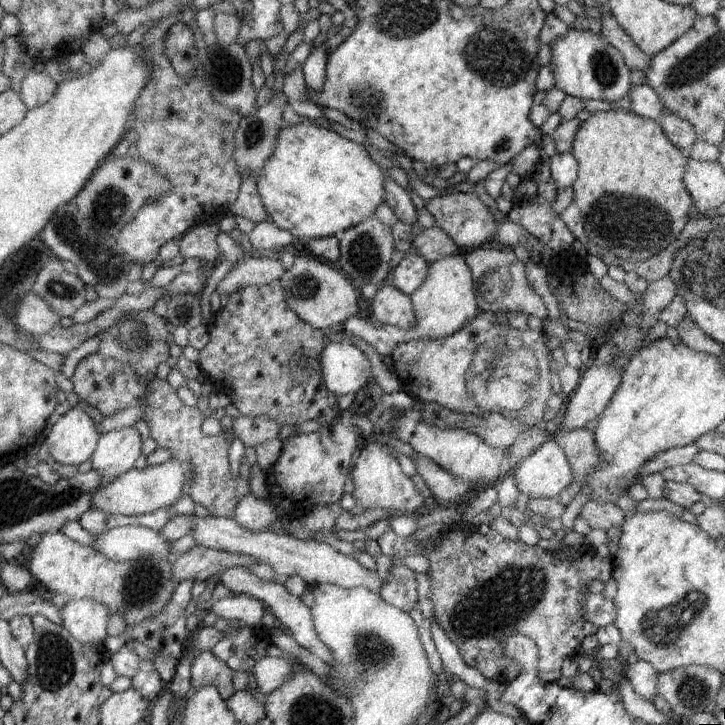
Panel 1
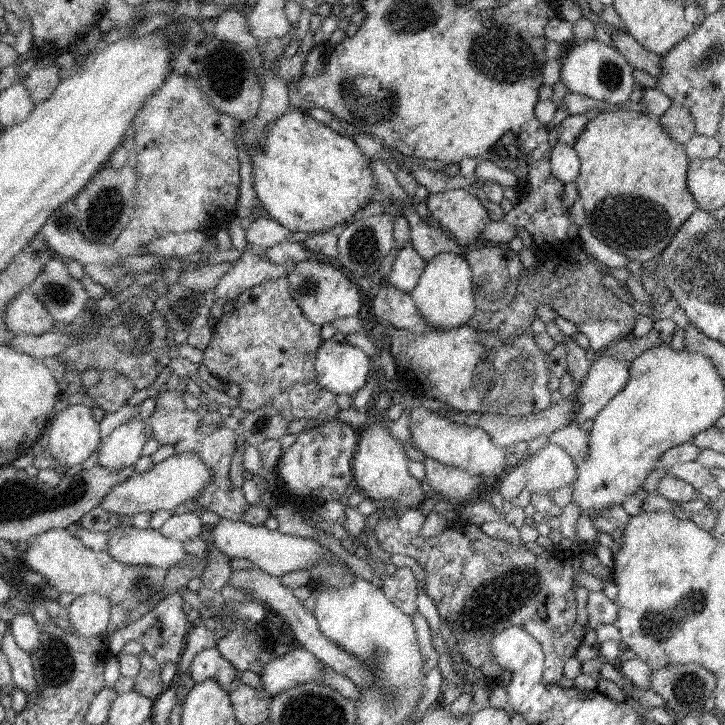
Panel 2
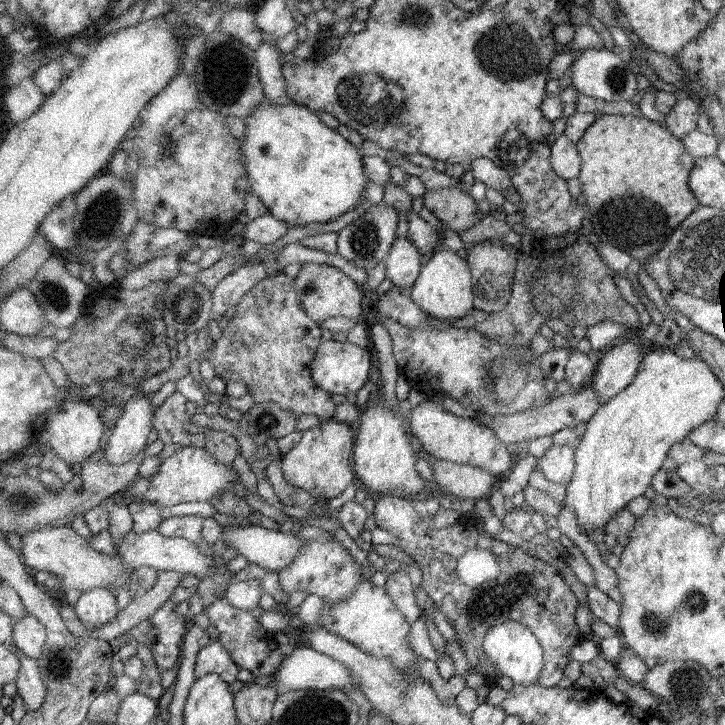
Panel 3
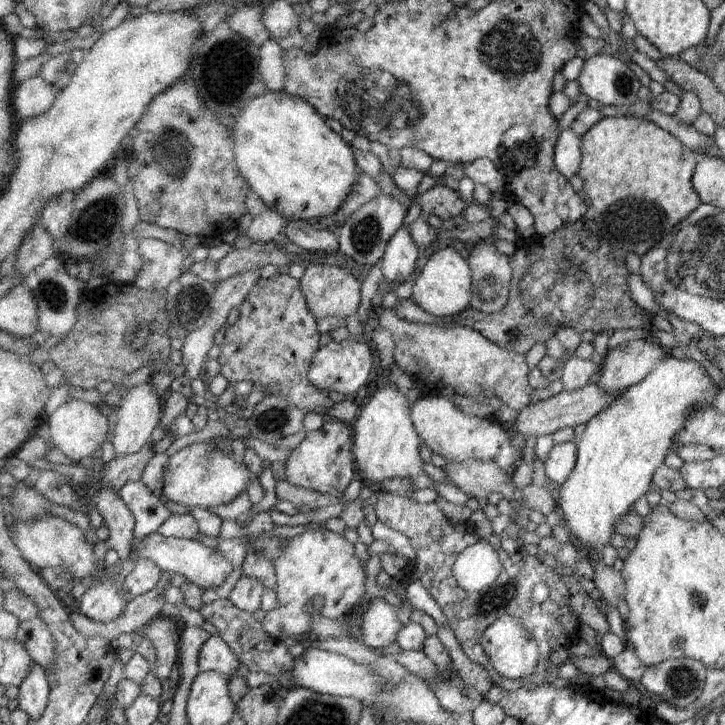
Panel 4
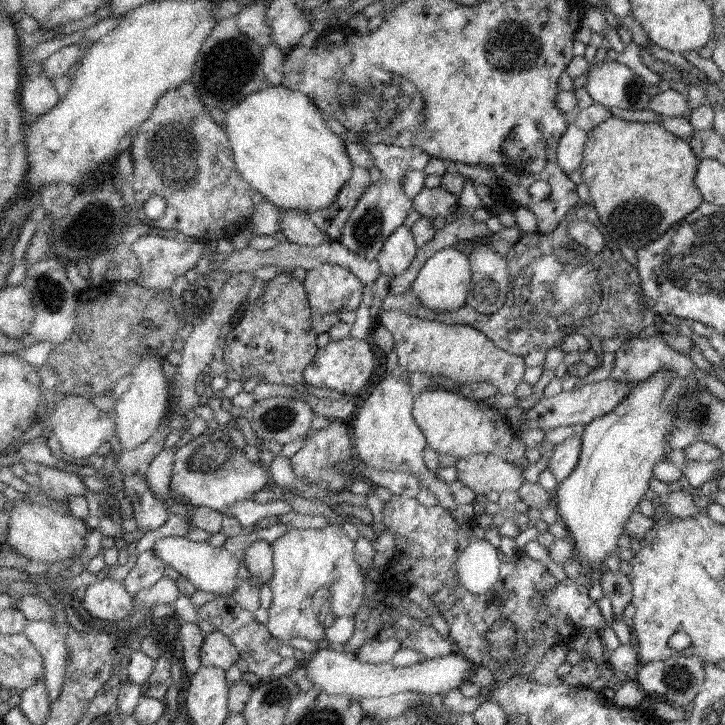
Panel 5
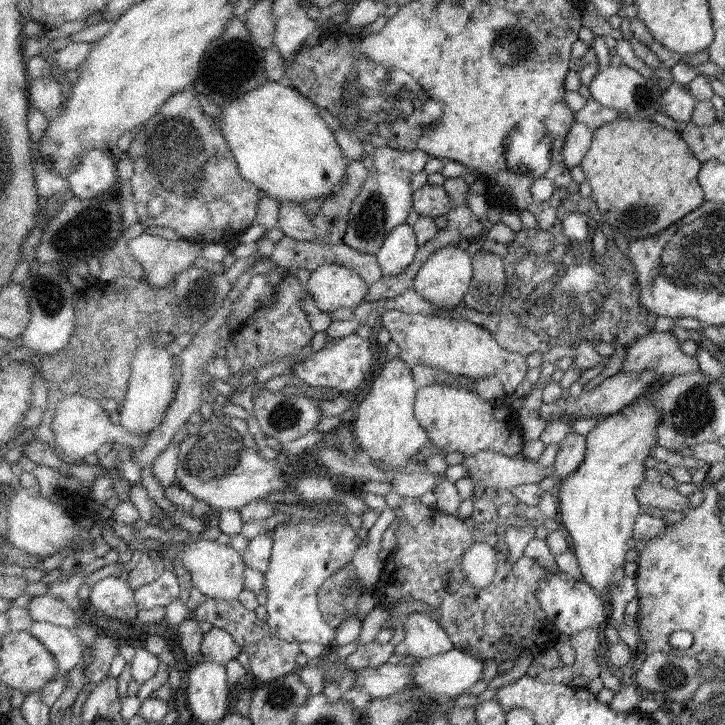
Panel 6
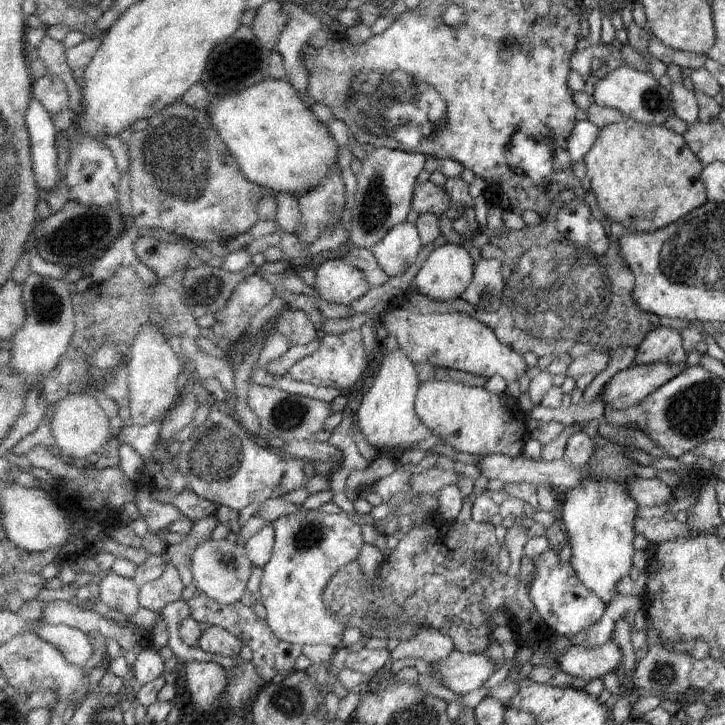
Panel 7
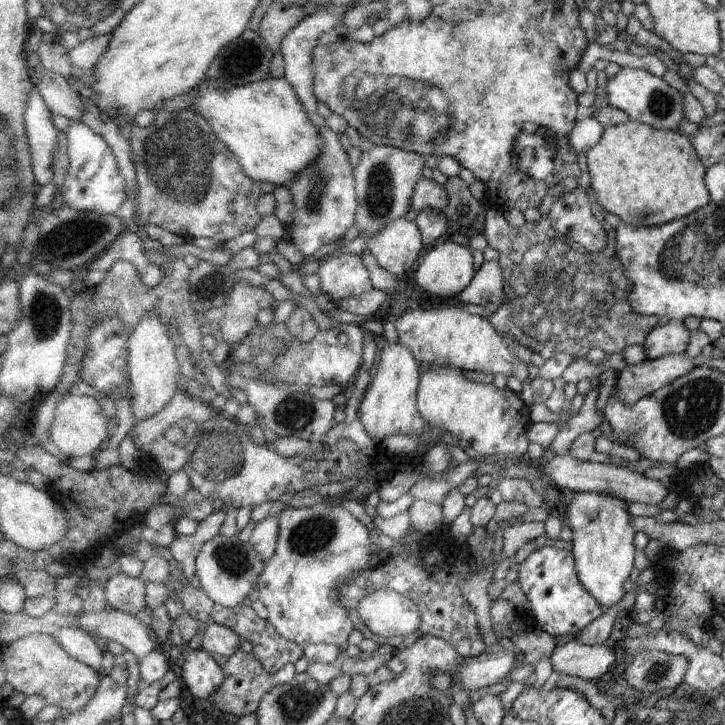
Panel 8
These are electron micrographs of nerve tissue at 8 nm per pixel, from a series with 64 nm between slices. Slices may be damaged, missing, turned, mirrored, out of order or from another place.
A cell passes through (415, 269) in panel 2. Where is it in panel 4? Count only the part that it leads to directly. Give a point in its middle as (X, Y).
(400, 258)

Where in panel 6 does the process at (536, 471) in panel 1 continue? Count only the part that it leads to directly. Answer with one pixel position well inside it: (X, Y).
(570, 454)

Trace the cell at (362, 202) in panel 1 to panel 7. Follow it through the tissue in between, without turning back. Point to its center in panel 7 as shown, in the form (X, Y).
(281, 144)

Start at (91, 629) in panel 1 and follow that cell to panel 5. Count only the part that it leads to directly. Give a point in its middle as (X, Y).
(108, 600)

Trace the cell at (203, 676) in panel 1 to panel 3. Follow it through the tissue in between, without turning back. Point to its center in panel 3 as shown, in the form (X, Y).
(214, 659)

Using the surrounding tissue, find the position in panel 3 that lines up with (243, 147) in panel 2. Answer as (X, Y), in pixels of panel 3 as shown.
(243, 147)

